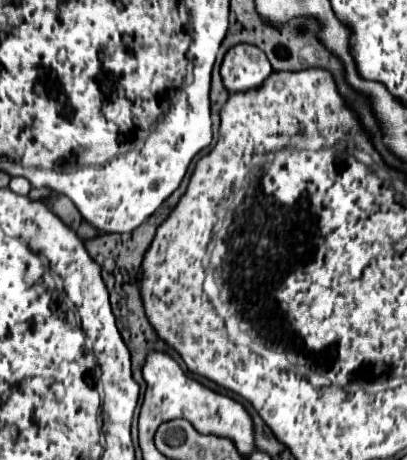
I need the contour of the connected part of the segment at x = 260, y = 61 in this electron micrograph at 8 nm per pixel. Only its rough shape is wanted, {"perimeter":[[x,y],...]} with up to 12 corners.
{"perimeter":[[254,45],[232,47],[220,67],[228,93],[258,89],[272,73]]}

